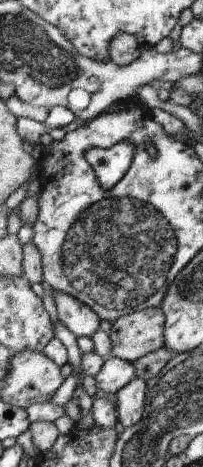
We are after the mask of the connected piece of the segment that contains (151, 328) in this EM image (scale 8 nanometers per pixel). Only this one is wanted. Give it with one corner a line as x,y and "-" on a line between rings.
160,307
145,308
122,315
110,328
113,358
128,362
164,347
164,312

